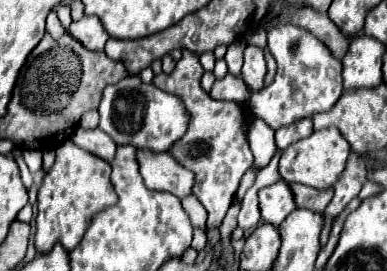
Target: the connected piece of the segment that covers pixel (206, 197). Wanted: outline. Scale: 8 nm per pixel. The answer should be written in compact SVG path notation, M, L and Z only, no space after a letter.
M182 53L182 59L176 63L176 69L170 75L164 75L164 73L156 75L152 83L168 93L178 95L190 113L188 131L182 137L182 141L178 141L178 145L174 145L174 149L170 149L170 155L180 165L184 165L186 169L190 169L196 175L194 195L208 211L206 227L216 229L216 227L220 227L228 207L232 205L232 195L236 193L242 175L252 165L252 153L250 153L250 145L242 133L242 125L244 125L242 105L232 103L232 101L216 101L208 93L204 93L200 87L202 73L204 73L204 69L202 69L198 57L194 57L194 53Z

